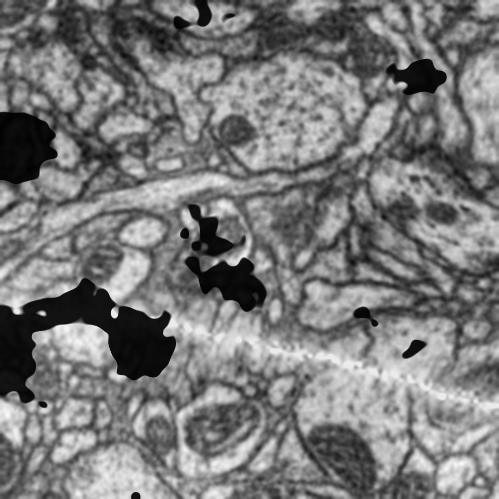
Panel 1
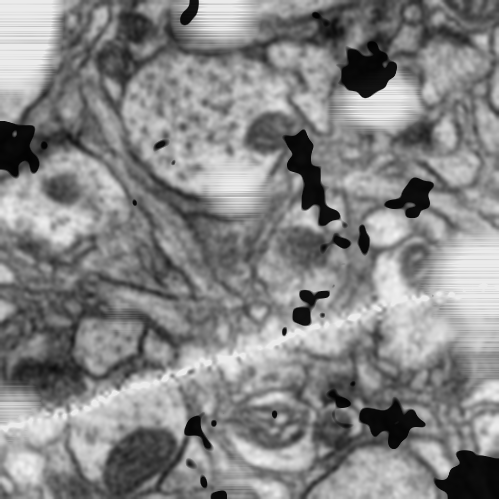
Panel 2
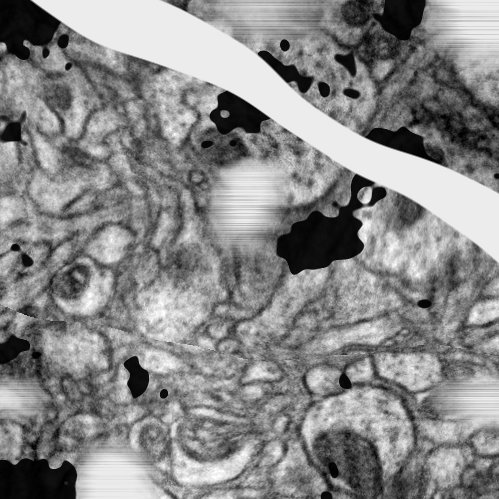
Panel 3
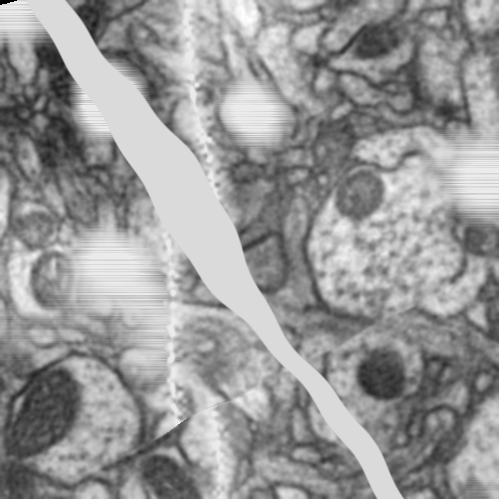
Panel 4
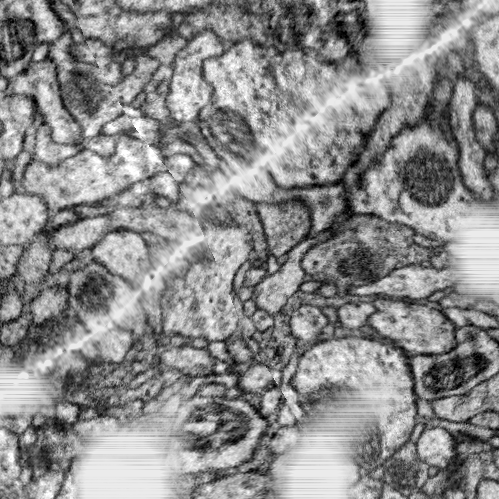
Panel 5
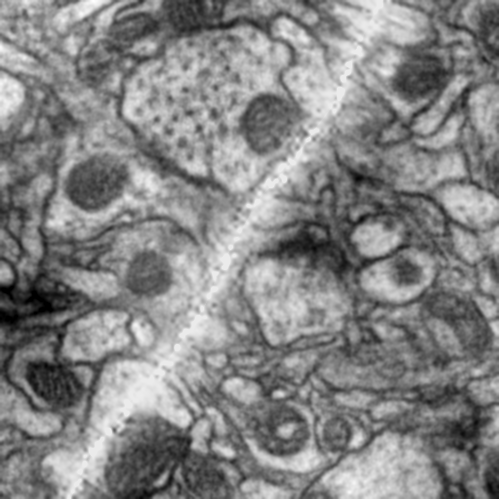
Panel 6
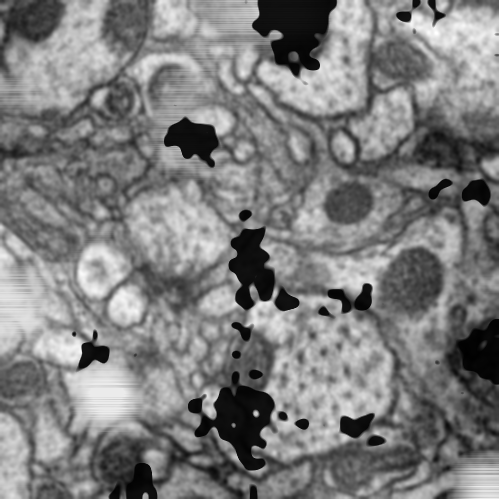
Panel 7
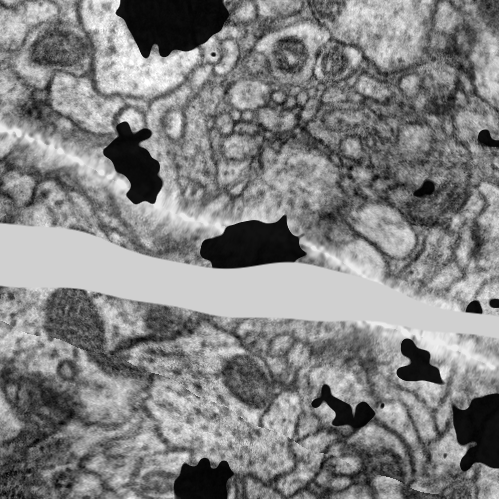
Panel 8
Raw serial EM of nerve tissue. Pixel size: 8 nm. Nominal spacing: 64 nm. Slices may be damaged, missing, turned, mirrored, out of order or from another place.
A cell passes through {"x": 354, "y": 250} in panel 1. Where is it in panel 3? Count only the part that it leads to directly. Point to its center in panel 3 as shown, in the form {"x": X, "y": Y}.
{"x": 318, "y": 305}

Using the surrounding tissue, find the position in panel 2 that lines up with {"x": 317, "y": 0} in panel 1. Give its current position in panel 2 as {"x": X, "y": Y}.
{"x": 155, "y": 3}

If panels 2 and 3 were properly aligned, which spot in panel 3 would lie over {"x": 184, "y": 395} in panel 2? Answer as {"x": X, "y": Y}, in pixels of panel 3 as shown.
{"x": 306, "y": 409}

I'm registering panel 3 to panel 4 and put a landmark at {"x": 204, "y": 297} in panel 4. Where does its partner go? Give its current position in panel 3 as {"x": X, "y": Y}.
{"x": 261, "y": 297}

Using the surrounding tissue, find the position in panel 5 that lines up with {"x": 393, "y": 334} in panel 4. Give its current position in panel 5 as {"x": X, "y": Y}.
{"x": 395, "y": 160}

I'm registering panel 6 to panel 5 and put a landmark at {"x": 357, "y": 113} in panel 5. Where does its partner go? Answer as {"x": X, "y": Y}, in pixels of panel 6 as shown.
{"x": 154, "y": 121}

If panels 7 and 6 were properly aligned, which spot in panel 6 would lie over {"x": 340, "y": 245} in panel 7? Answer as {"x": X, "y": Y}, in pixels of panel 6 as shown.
{"x": 164, "y": 228}

